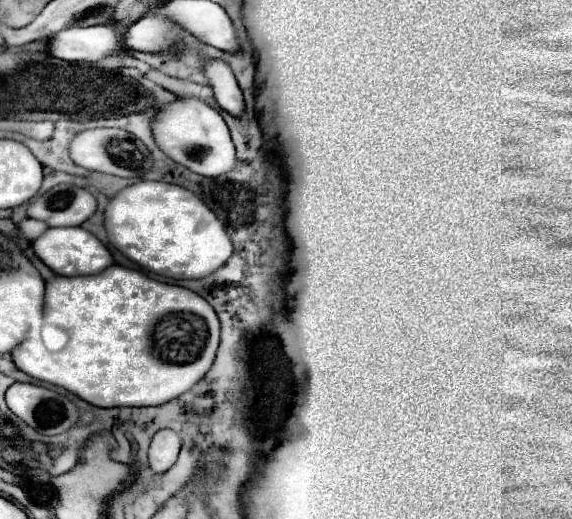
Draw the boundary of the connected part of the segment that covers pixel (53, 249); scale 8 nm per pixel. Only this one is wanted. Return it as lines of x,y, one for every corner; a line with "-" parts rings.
83,227
47,229
39,239
33,241
33,251
53,273
65,275
65,277
97,275
115,263
109,249
93,233
85,231

